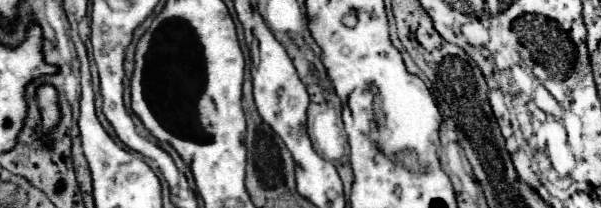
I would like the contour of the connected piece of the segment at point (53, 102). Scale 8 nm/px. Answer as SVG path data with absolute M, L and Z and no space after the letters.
M43 85L37 89L39 107L41 107L41 131L49 133L59 121L59 105L57 105L57 91L53 85Z

